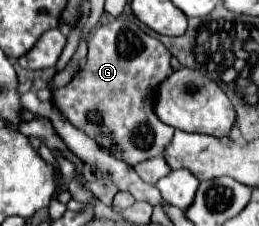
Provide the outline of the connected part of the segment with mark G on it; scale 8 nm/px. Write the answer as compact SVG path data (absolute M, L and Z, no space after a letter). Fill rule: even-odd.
M108 21L88 39L88 55L80 69L68 85L50 87L54 107L94 141L100 139L102 127L110 129L112 145L110 149L100 149L128 165L160 157L174 137L174 129L154 115L152 99L158 83L168 77L168 49L158 39L146 35L136 21ZM88 113L98 113L100 121L90 121Z

